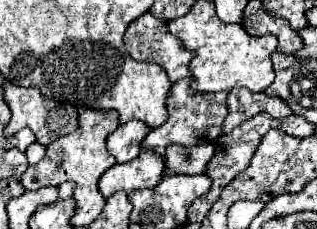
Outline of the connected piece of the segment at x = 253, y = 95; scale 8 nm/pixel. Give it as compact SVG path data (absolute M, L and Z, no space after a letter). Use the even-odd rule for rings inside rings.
M235 88L229 92L227 106L229 106L229 114L227 114L227 120L223 122L223 134L227 134L243 120L249 120L259 112L267 112L273 118L285 118L293 114L287 102L283 102L281 98L267 96L265 92L243 90L243 88Z

